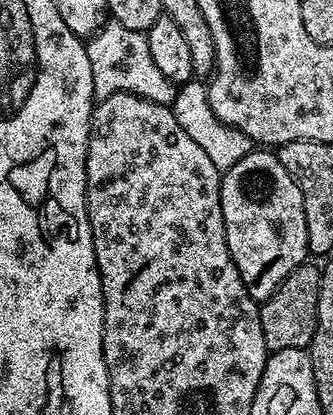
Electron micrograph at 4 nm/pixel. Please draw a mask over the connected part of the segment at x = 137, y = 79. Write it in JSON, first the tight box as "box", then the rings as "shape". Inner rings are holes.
{"box":[85,22,176,106],"shape":[[[106,22],[94,35],[85,41],[88,62],[92,62],[92,86],[98,100],[117,92],[131,92],[157,104],[170,106],[174,100],[176,85],[164,78],[152,62],[145,32],[128,30],[113,22]]]}

